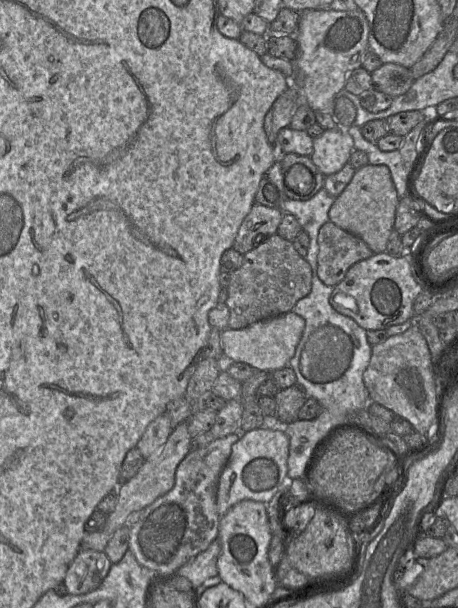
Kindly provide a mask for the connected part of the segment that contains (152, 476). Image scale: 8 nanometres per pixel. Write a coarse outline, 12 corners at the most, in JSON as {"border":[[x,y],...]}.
{"border":[[187,421],[119,484],[104,527],[85,532],[80,550],[104,551],[131,512],[170,491],[190,452]]}

